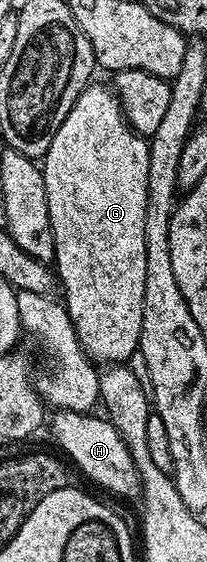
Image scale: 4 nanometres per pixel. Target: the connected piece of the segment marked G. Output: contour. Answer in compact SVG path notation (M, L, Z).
M90 84L78 96L74 108L62 120L62 128L54 132L54 140L50 140L50 148L42 159L44 171L44 183L46 184L46 200L50 208L50 224L54 228L54 248L56 249L56 261L54 263L58 282L64 285L62 302L67 307L70 320L73 322L74 332L80 341L81 348L92 362L96 364L124 364L129 361L131 354L137 353L140 345L140 333L142 332L142 304L144 303L144 289L146 288L146 228L144 217L146 216L146 190L148 188L148 173L150 172L150 156L148 155L148 138L137 134L124 116L124 110L120 106L120 99L111 89L104 86Z

